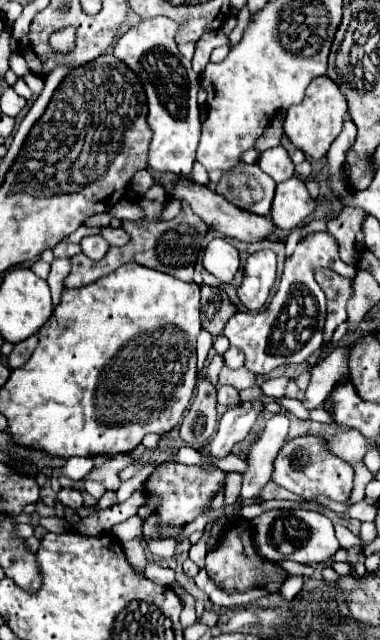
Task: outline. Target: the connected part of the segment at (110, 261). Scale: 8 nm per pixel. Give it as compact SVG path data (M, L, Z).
M182 202L182 212L170 220L170 222L154 222L154 224L146 224L146 220L138 220L138 222L124 222L122 226L128 234L130 234L130 244L122 246L122 248L110 248L106 252L106 256L98 262L78 254L72 258L72 272L70 276L64 280L66 288L82 288L110 272L114 272L116 268L120 268L122 264L128 262L138 262L146 268L152 270L160 270L166 274L172 274L178 280L190 282L190 276L194 274L194 264L200 252L200 242L204 242L204 236L208 232L206 224L190 210L190 206L186 202Z

